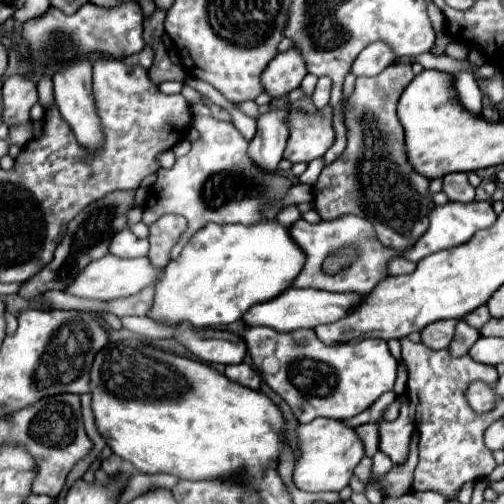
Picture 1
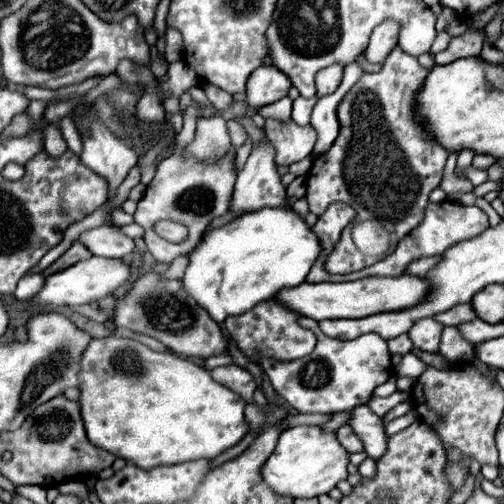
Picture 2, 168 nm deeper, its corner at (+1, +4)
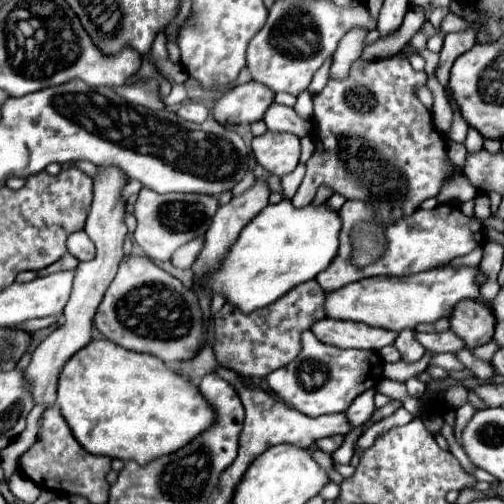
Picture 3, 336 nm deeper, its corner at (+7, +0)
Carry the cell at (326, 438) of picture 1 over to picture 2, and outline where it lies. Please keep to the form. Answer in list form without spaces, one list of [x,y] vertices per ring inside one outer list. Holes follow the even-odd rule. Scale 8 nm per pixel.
[[[293,426],[279,436],[275,452],[261,468],[261,478],[279,496],[317,498],[347,478],[347,464],[349,452],[335,440],[333,432],[321,432],[319,426]]]

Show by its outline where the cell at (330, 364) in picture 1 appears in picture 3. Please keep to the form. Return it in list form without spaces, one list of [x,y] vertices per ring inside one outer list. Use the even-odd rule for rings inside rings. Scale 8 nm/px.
[[[311,330],[303,332],[301,342],[303,350],[299,352],[299,356],[291,364],[271,372],[267,376],[267,384],[269,390],[287,406],[307,416],[345,412],[361,392],[373,388],[383,376],[383,360],[373,350],[343,350],[329,346],[319,342]]]

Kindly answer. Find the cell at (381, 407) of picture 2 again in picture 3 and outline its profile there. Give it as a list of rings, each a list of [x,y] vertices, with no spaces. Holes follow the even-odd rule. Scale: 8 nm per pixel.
[[[367,390],[361,396],[357,396],[357,400],[353,400],[353,404],[349,406],[347,418],[349,418],[349,422],[351,422],[353,428],[365,424],[373,416],[373,412],[375,412],[373,396],[375,396],[375,390]]]

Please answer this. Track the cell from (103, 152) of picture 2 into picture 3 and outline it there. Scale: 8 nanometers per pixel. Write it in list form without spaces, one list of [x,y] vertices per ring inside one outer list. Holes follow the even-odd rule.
[[[97,168],[97,174],[93,176],[93,206],[89,212],[89,218],[85,222],[85,232],[97,246],[97,256],[91,262],[81,262],[77,266],[75,282],[73,282],[73,292],[71,298],[65,306],[65,324],[59,326],[55,332],[49,334],[35,350],[33,358],[25,370],[25,376],[29,378],[33,386],[33,398],[37,404],[55,404],[57,398],[57,380],[61,374],[61,368],[67,364],[67,360],[87,346],[91,342],[91,328],[93,328],[93,316],[97,312],[97,306],[111,284],[113,276],[117,274],[117,268],[123,260],[123,238],[127,236],[127,226],[125,226],[125,202],[121,200],[121,192],[127,184],[125,172],[119,168]]]

